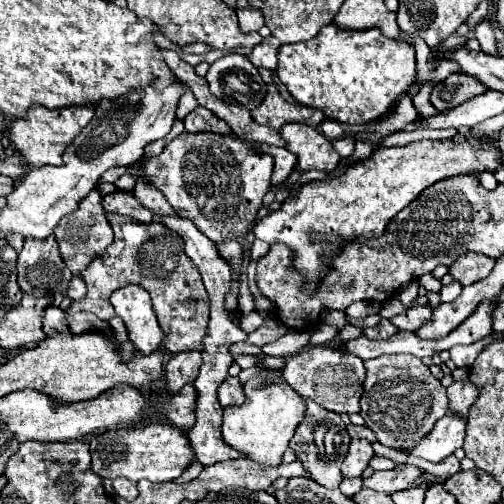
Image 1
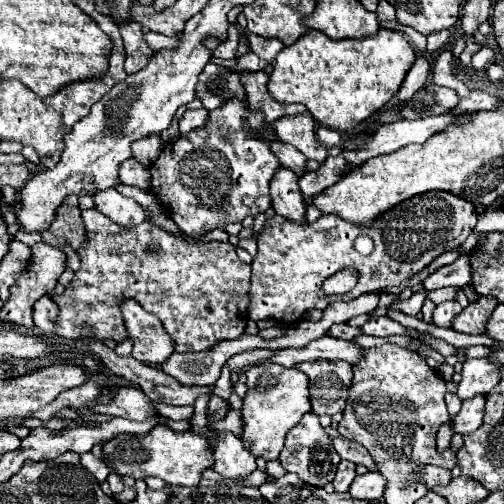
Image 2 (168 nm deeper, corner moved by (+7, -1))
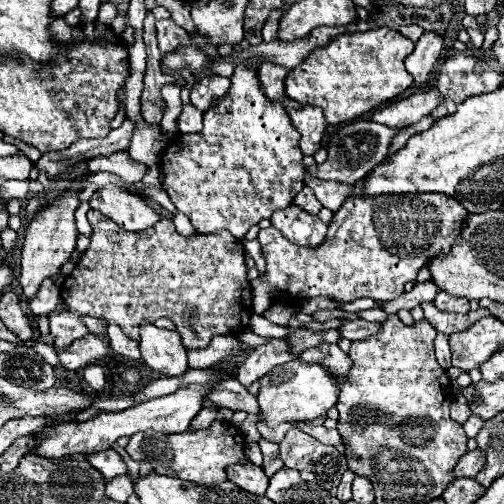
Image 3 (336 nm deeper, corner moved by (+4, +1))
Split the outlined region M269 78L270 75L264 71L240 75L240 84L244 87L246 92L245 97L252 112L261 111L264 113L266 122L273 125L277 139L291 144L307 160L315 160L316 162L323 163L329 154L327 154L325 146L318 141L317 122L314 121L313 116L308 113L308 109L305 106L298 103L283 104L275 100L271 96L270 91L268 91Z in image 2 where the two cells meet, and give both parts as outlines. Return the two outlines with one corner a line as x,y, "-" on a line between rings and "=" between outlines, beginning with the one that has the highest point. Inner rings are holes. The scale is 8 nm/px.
264,71
240,75
240,84
244,87
252,112
264,113
266,122
271,125
282,116
308,113
308,109
301,104
283,104
275,100
268,91
269,78
270,75
=
310,113
282,116
273,124
277,139
291,144
307,160
323,163
329,154
318,141
317,127

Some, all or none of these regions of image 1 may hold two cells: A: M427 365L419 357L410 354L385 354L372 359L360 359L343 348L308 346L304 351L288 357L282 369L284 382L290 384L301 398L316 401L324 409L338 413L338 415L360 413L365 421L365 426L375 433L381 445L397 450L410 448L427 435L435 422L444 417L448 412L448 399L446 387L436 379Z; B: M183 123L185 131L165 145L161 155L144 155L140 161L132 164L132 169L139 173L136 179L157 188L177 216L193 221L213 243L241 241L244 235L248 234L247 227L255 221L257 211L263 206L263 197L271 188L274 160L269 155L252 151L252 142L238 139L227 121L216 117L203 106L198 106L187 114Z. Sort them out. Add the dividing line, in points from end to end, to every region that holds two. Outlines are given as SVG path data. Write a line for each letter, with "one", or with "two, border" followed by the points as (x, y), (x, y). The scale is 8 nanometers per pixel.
A: two, border (364, 360), (363, 364), (366, 374), (362, 385), (363, 392), (359, 400), (360, 412)
B: two, border (185, 130), (188, 132), (207, 130), (236, 138)

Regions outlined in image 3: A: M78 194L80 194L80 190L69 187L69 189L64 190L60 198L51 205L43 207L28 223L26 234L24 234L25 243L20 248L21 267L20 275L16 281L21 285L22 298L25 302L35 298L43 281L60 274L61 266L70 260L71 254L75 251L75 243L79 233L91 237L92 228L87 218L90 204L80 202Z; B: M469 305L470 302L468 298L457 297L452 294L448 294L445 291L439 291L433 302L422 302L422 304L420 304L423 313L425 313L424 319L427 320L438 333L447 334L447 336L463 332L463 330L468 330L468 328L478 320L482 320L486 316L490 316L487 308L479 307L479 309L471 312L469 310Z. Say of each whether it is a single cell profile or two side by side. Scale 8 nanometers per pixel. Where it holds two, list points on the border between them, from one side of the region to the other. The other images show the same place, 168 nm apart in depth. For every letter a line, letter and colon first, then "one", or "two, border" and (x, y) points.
A: two, border (80, 202), (73, 214), (75, 227), (80, 232)
B: two, border (433, 301), (434, 305), (443, 311), (462, 313), (470, 311)

